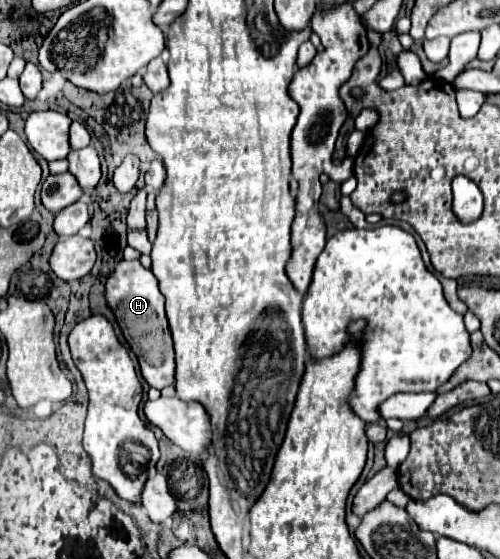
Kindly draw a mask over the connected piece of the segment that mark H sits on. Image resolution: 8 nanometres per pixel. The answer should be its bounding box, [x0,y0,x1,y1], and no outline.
[105,260,175,390]

